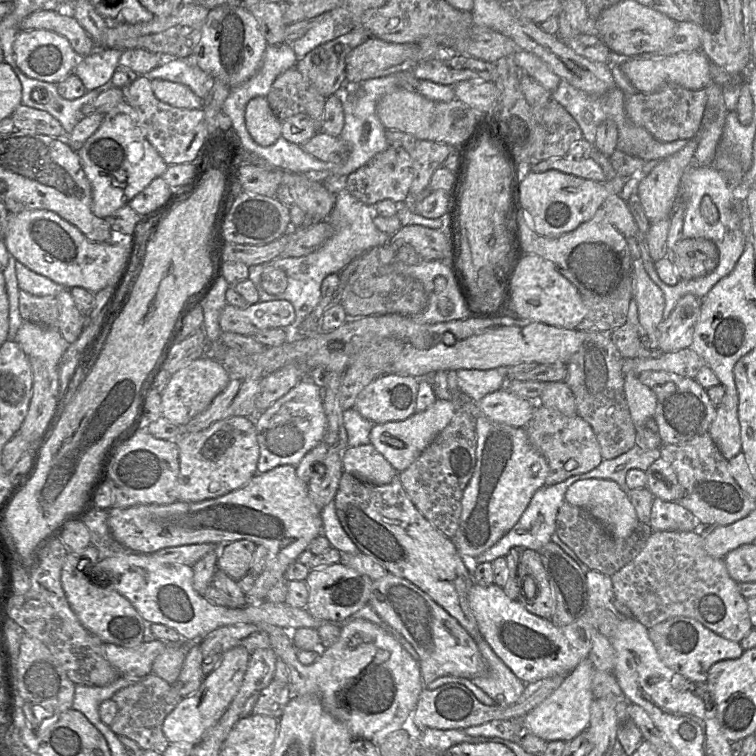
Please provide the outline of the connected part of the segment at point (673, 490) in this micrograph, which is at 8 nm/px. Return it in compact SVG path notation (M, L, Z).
M660 457L645 472L647 475L647 488L655 498L668 502L677 499L679 483L669 462Z

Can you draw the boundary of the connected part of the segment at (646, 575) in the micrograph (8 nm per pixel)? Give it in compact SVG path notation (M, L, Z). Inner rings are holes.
M703 529L692 532L653 531L642 550L611 577L614 597L627 606L632 617L646 628L651 628L669 618L693 618L725 639L738 642L753 628L746 599L739 591L725 566L724 560L710 556L703 544Z

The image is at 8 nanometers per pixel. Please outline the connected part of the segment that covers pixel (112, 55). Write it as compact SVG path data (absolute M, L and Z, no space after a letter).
M96 49L90 55L79 58L73 73L81 79L87 92L109 84L122 52L118 49Z

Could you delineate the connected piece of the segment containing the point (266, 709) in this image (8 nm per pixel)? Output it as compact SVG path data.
M272 680L270 684L261 690L258 699L253 706L253 715L264 715L277 720L292 697L292 691L287 683Z

